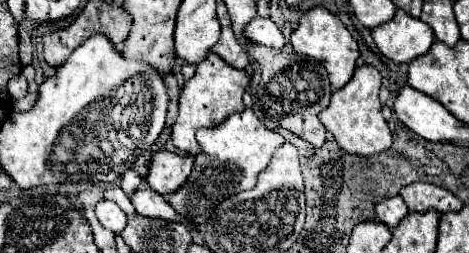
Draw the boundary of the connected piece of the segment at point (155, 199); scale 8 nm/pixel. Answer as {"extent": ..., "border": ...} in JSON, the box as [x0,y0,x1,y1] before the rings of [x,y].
{"extent":[131,186,185,222],"border":[[[149,186],[137,188],[131,196],[131,202],[133,202],[137,214],[151,216],[151,218],[185,222],[185,218],[179,218],[179,214],[175,214],[175,210],[171,210],[171,206],[165,202],[165,198],[161,194],[157,194],[155,190],[151,190]]]}

